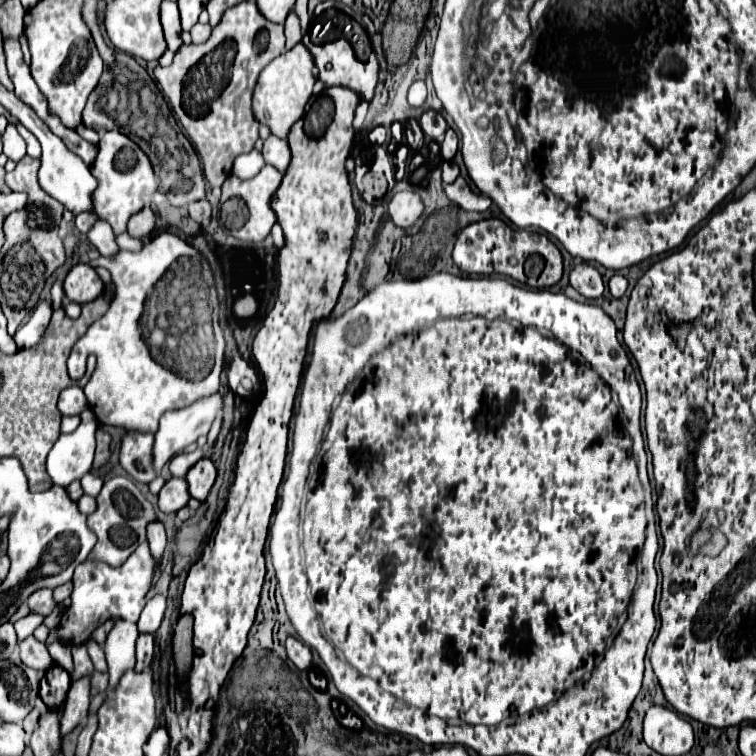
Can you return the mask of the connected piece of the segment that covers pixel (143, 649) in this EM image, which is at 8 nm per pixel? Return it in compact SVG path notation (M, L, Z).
M141 633L137 639L137 671L143 671L143 667L147 667L151 663L153 657L153 635L149 633Z

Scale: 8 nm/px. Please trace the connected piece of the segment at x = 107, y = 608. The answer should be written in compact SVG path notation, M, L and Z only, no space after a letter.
M141 543L131 557L121 567L111 567L103 561L87 559L83 561L75 573L73 573L73 593L71 593L71 605L65 609L65 617L47 637L47 643L51 641L65 641L79 645L89 639L91 631L105 623L107 619L127 619L131 623L137 623L141 609L145 607L147 593L151 589L153 573L155 573L157 559L151 555L149 545Z

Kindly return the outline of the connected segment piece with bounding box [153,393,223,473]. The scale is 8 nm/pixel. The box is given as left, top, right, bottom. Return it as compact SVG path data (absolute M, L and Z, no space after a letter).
M215 393L213 397L207 399L199 399L193 405L185 407L185 409L175 409L175 411L167 411L161 421L159 421L159 429L155 433L155 445L153 445L153 469L159 473L161 467L175 457L177 453L181 453L185 447L189 447L191 443L195 443L201 435L207 435L211 429L213 419L223 411L223 399L219 393Z

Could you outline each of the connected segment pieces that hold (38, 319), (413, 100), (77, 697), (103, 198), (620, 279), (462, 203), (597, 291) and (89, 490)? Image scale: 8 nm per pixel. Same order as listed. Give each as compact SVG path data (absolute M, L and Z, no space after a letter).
M43 301L37 305L37 309L33 311L31 319L21 327L17 329L15 333L15 343L19 349L27 349L27 347L33 347L35 343L39 343L39 339L43 339L43 331L47 329L47 323L53 315L53 309L51 309L51 301Z
M415 81L409 89L409 103L413 107L421 107L425 103L425 97L427 97L427 87L423 81Z
M89 677L79 679L79 683L71 683L67 691L67 699L61 709L61 737L71 733L85 717L89 711Z
M119 131L103 133L97 143L97 149L99 149L97 159L91 165L91 173L99 179L99 187L93 195L95 209L101 219L107 219L111 223L115 235L119 235L119 233L125 233L127 219L131 217L131 213L143 207L141 195L155 193L159 187L159 179L155 179L155 173L147 155L139 151L139 147Z
M613 275L609 279L609 291L613 297L623 297L623 293L627 291L627 279L623 275Z
M457 177L457 181L445 185L445 193L447 197L457 203L461 209L465 211L477 211L477 213L483 213L489 209L491 205L491 199L487 195L481 195L481 193L475 193L467 181L463 177Z
M581 263L571 271L571 285L587 299L597 299L603 295L603 279L593 265Z
M87 473L80 480L80 483L85 494L96 497L99 494L104 481L101 477L97 475Z

